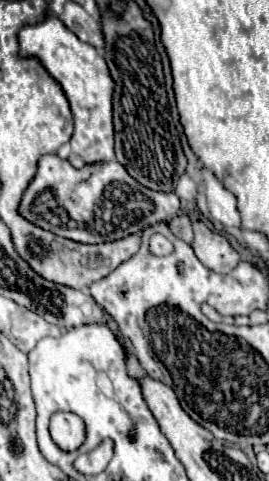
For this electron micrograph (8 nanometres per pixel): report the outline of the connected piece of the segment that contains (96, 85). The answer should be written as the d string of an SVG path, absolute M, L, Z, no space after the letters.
M48 17L46 21L38 23L38 25L28 25L20 31L18 35L20 39L20 55L28 57L34 55L42 61L42 65L48 69L48 73L62 85L72 113L74 113L74 135L70 139L70 155L66 157L66 161L80 169L82 165L90 165L90 163L98 163L98 161L112 161L114 159L114 127L112 127L112 95L114 95L114 81L110 79L110 69L104 61L102 55L98 55L98 51L88 45L82 43L70 29L66 29L66 25L58 19L58 17Z

